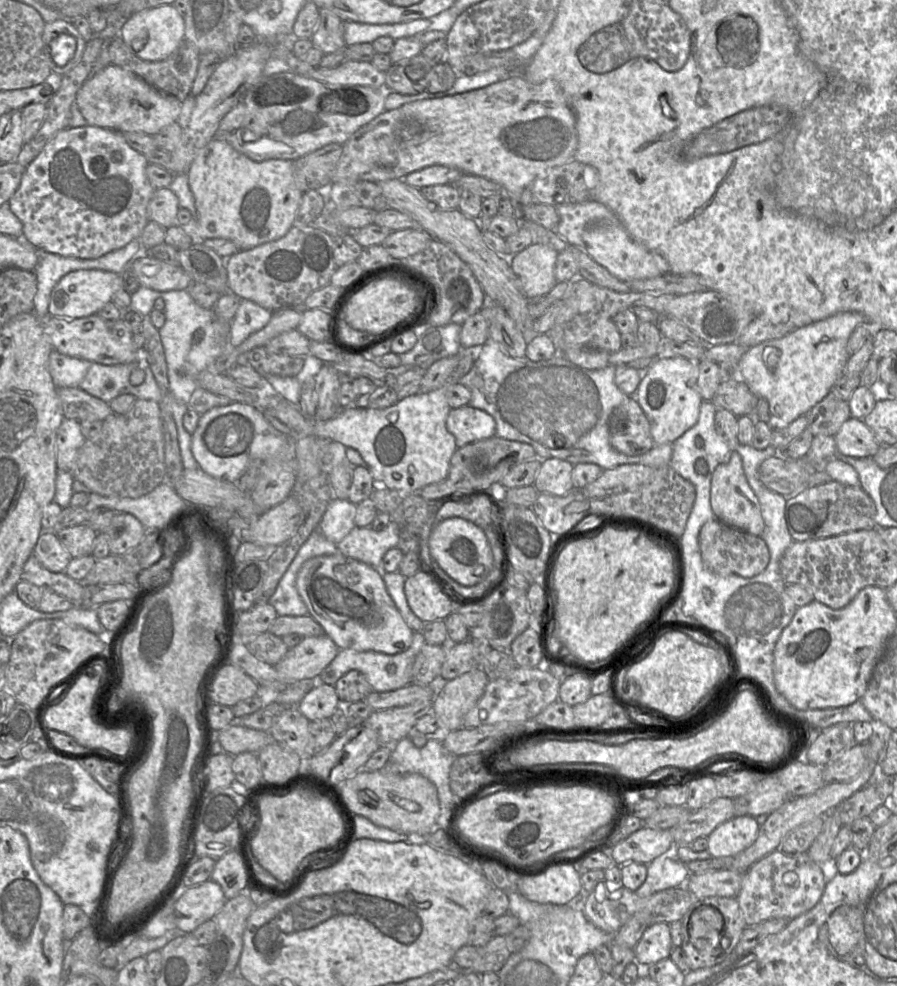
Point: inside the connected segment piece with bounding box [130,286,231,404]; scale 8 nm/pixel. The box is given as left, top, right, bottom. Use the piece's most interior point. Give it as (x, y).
(193, 338)

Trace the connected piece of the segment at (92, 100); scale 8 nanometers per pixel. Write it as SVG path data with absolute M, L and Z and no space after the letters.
M114 64L90 76L79 89L75 103L88 125L150 136L177 121L182 107L176 97L160 92L132 71Z

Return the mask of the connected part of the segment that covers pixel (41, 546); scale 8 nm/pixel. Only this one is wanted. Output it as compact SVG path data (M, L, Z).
M43 531L34 547L34 556L47 570L55 573L64 572L72 557L59 541L57 534Z

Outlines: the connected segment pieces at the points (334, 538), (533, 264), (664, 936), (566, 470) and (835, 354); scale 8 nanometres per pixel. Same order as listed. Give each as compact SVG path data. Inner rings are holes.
M333 497L323 514L318 530L331 542L338 544L354 527L357 504Z
M534 243L509 256L519 287L528 299L547 295L555 287L555 264L558 254L559 252L549 246Z
M668 923L650 925L634 947L635 959L642 964L653 964L668 958L673 945Z
M548 458L541 463L533 485L538 493L565 495L573 489L573 467L573 464L565 460Z
M841 312L794 329L782 338L750 347L738 363L740 378L769 404L770 426L783 428L805 415L831 391L843 375L849 355L847 343L855 328L867 320L858 312Z

